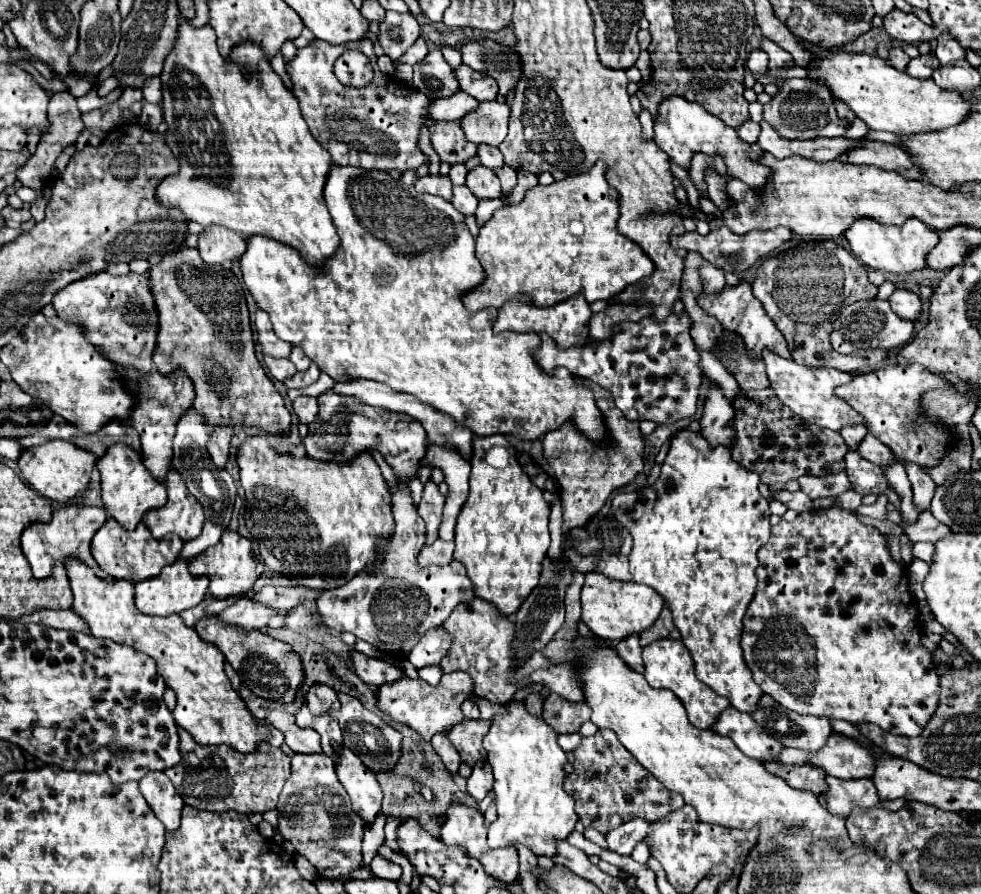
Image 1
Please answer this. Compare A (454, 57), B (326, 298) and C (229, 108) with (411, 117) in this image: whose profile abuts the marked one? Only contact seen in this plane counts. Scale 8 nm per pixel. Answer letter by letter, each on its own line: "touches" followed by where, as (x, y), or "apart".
A: apart
B: touches (361, 168)
C: touches (309, 129)

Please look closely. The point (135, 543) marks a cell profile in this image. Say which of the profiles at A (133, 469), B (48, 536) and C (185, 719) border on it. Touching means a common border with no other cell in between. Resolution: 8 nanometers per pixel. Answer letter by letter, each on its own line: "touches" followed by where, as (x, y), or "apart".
A: touches (134, 528)
B: touches (99, 565)
C: touches (121, 578)

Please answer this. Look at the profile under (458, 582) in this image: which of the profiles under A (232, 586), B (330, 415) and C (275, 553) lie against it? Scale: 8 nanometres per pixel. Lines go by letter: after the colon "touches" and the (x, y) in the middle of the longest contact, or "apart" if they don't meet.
A: apart
B: touches (402, 477)
C: touches (376, 550)

